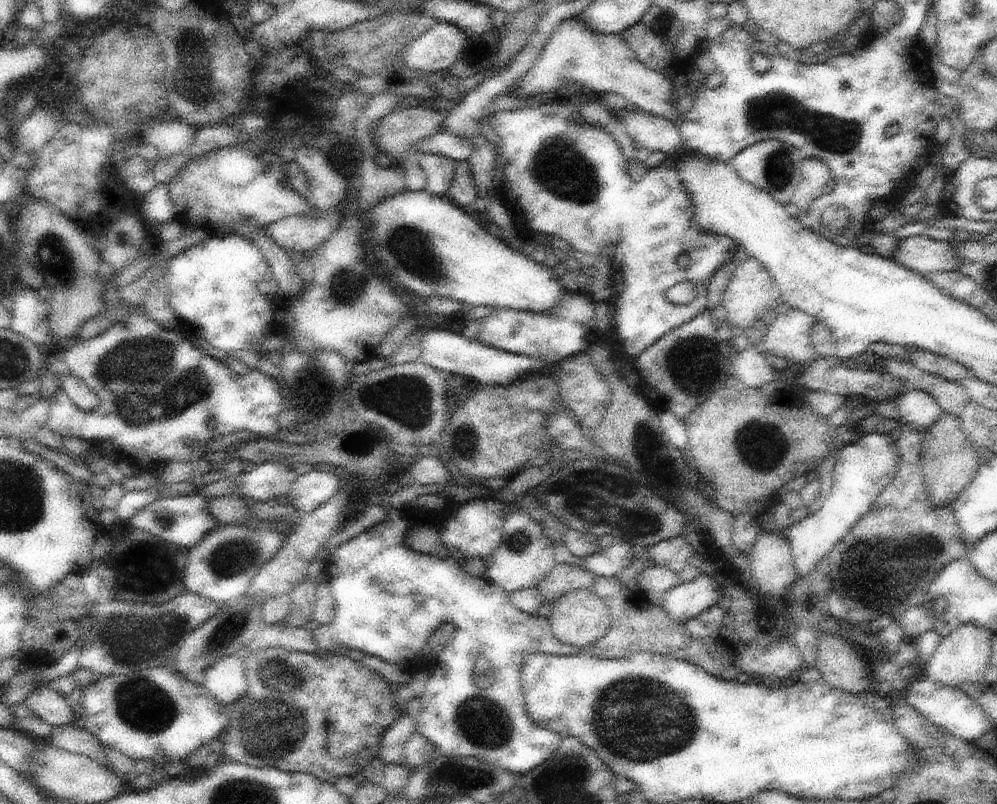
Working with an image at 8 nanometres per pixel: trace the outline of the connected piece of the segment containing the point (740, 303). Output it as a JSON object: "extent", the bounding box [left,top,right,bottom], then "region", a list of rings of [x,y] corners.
{"extent":[721,256,783,333],"region":[[[750,256],[748,260],[740,263],[733,272],[732,280],[723,294],[721,306],[727,312],[726,320],[738,332],[744,333],[752,325],[760,320],[769,310],[775,309],[778,303],[782,303],[783,298],[777,280],[774,280],[772,273],[760,262]]]}

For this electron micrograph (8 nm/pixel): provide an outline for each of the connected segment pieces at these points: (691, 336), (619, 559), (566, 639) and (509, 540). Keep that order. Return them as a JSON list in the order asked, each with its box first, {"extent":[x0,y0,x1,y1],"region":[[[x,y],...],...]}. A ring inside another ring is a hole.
[{"extent":[632,310,734,421],"region":[[[706,310],[706,312],[699,314],[694,320],[688,321],[688,324],[683,324],[682,326],[675,328],[674,331],[668,332],[667,335],[664,335],[662,338],[660,338],[660,340],[657,340],[652,346],[650,346],[650,348],[647,348],[644,350],[644,352],[641,352],[632,361],[632,366],[636,374],[637,382],[640,380],[640,384],[638,385],[641,387],[641,390],[644,390],[644,394],[648,396],[648,398],[646,398],[648,404],[657,413],[670,411],[684,421],[685,418],[688,418],[698,408],[698,406],[700,406],[700,404],[705,403],[706,400],[708,400],[711,396],[714,396],[715,392],[719,388],[721,389],[722,387],[726,386],[727,380],[733,374],[733,362],[731,357],[734,355],[734,347],[731,343],[728,342],[728,344],[726,344],[726,341],[720,340],[717,326],[718,324],[716,318],[710,313],[709,310]]]},{"extent":[579,540,632,578],"region":[[[616,540],[608,548],[601,548],[590,556],[580,557],[579,562],[596,575],[610,578],[615,577],[632,560],[632,557],[632,545],[626,541]]]},{"extent":[550,589,610,648],"region":[[[578,589],[559,598],[552,604],[550,621],[553,635],[560,642],[573,647],[585,648],[598,642],[610,630],[610,609],[594,591]]]},{"extent":[483,509,556,593],"region":[[[522,509],[507,514],[502,540],[492,558],[487,562],[483,575],[509,593],[537,586],[556,566],[554,544],[546,538],[542,527]]]}]

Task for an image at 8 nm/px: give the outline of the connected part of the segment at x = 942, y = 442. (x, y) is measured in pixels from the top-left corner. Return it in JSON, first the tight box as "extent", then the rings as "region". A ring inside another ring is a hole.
{"extent":[922,411,981,507],"region":[[[944,411],[940,418],[923,433],[922,460],[925,485],[934,507],[952,506],[964,489],[974,480],[981,465],[978,447],[960,428],[960,417]]]}

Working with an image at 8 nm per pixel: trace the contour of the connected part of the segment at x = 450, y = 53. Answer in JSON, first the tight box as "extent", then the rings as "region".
{"extent":[402,21,467,71],"region":[[[438,21],[436,26],[410,42],[402,60],[413,71],[442,71],[460,58],[466,43],[467,36],[455,24]]]}

